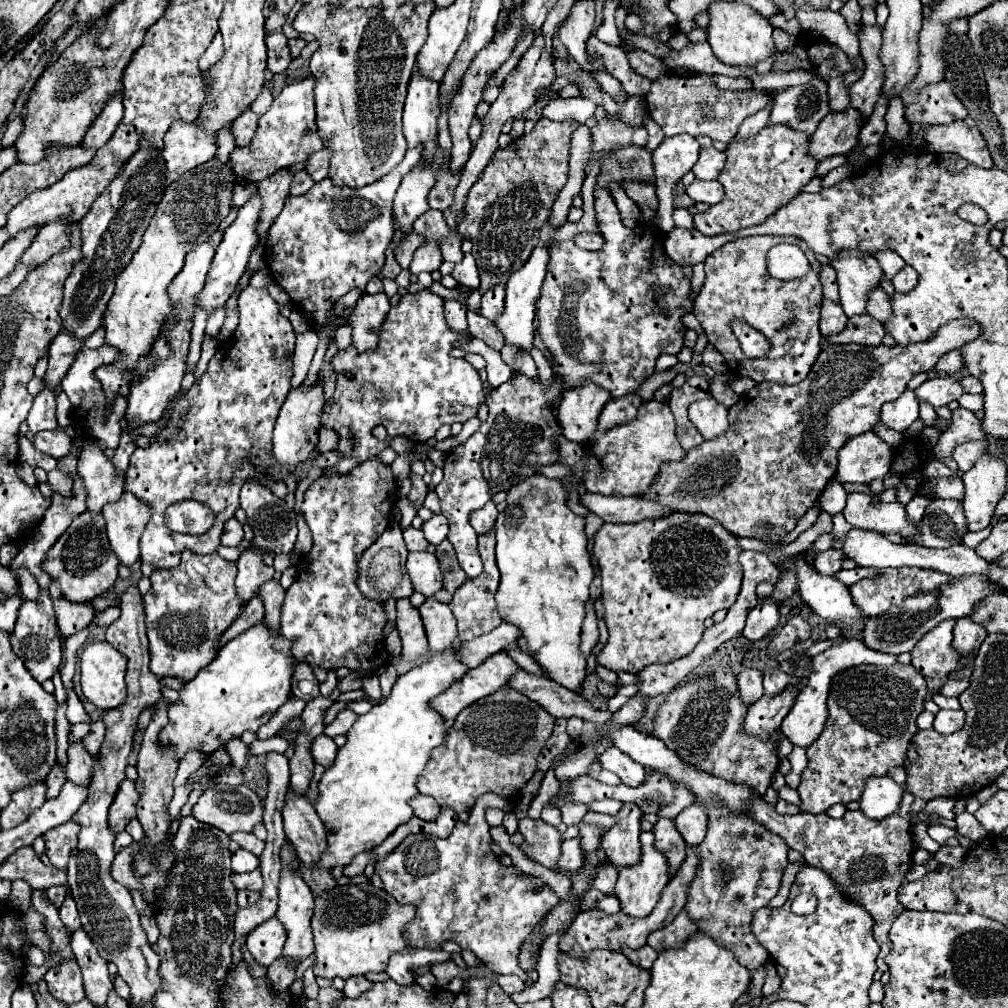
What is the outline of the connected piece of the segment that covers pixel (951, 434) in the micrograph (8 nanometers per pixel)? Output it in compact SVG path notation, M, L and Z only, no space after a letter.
M956 408L952 410L952 426L940 434L938 444L932 448L932 452L938 460L952 458L952 452L956 446L964 442L974 442L974 440L986 440L980 428L980 420L970 410Z

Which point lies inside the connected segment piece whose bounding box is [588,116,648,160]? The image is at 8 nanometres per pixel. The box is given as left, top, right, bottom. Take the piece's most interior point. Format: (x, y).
(608, 132)

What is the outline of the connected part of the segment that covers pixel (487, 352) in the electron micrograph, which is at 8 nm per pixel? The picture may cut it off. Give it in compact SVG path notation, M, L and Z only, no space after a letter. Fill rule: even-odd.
M472 338L470 342L456 342L454 347L462 349L464 352L480 354L484 357L487 381L493 388L504 384L513 376L513 371L511 372L511 368L503 361L500 352L488 348L480 339ZM470 346L474 346L474 348L470 348Z

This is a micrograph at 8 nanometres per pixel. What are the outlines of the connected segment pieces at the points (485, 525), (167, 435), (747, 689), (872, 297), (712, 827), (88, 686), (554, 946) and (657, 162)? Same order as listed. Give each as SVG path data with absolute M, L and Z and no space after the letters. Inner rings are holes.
M490 500L484 508L474 510L474 512L470 514L470 524L472 524L472 528L474 528L478 534L482 534L482 532L486 532L488 528L494 526L496 516L498 516L498 514L496 514L496 504Z
M246 286L238 296L238 308L240 308L240 324L236 332L224 342L224 350L220 344L204 376L198 378L188 392L184 394L178 392L168 402L168 406L164 408L164 416L168 418L168 422L160 428L160 432L150 436L150 446L136 448L136 452L130 456L130 466L126 470L126 492L132 492L140 500L148 500L152 506L152 518L140 538L140 550L142 562L152 564L154 568L172 568L176 562L180 562L180 554L184 548L196 554L216 552L216 548L220 546L224 522L230 520L234 512L240 508L238 500L240 488L248 480L260 480L262 486L272 488L276 478L268 470L282 468L272 456L272 428L280 412L280 406L284 404L286 394L290 390L296 334L292 330L290 320L278 314L276 302L266 288ZM180 500L200 500L208 504L216 514L216 524L202 536L176 534L170 528L166 528L164 512L170 504Z
M742 668L738 676L738 690L742 692L742 698L746 700L746 704L756 702L756 698L764 694L762 692L762 672L756 668Z
M876 286L876 288L872 288L872 292L868 292L868 298L866 298L866 302L868 302L868 308L866 308L866 312L870 314L870 316L874 316L876 320L880 320L882 324L890 318L890 302L888 302L888 294L880 288L880 286Z
M720 800L708 802L704 808L708 814L708 834L700 842L698 878L694 878L688 886L684 912L698 924L698 932L734 952L736 960L754 974L770 954L750 930L752 912L768 906L778 894L784 868L788 866L788 846L778 834L766 832L760 822L742 812L730 810Z
M108 642L88 644L80 654L82 692L102 710L116 708L126 698L126 656Z
M554 934L546 940L544 948L540 950L538 958L538 982L532 988L524 988L522 992L510 994L510 998L520 1006L526 1002L534 1002L540 998L546 998L554 992L560 972L558 972L558 940L562 934Z
M678 134L672 138L666 138L654 152L652 152L652 164L654 164L654 176L656 176L656 196L658 196L658 212L656 226L662 232L672 232L672 196L676 182L682 180L686 172L692 170L692 166L698 160L700 144L694 136Z

